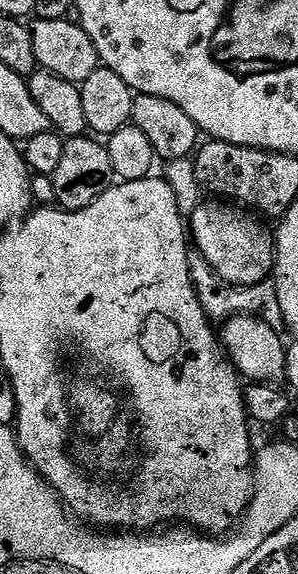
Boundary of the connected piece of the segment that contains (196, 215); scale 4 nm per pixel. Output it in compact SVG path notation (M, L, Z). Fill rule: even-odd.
M209 200L201 203L189 217L189 232L194 247L200 251L214 272L224 281L235 286L257 285L266 281L275 267L275 236L263 226L260 219L236 205Z

